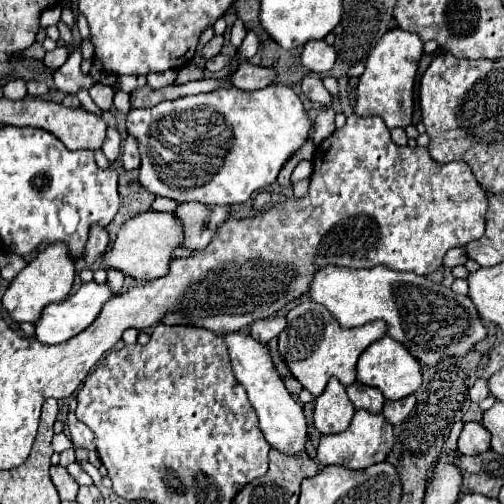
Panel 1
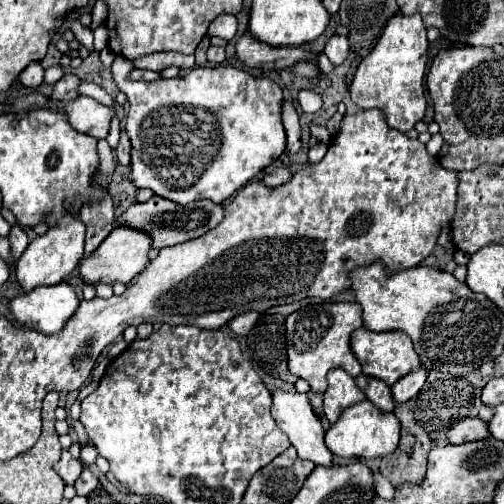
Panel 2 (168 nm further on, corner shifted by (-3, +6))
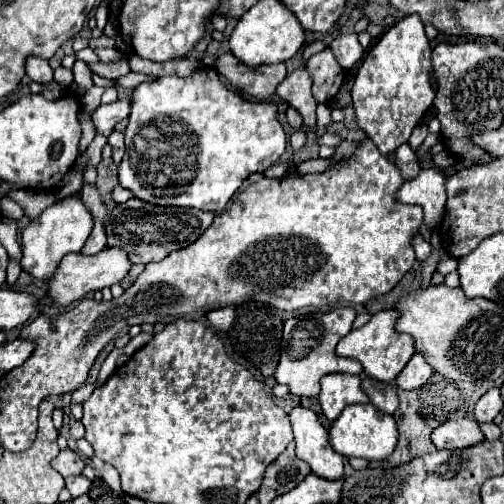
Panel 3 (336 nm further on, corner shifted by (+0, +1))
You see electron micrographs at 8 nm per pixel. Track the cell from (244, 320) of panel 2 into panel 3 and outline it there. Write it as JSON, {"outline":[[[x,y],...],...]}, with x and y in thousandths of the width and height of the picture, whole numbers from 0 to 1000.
{"outline":[[[444,607],[444,611],[433,611],[433,615],[417,615],[409,623],[409,635],[433,655],[452,655],[464,639],[464,627],[468,627],[464,607]]]}

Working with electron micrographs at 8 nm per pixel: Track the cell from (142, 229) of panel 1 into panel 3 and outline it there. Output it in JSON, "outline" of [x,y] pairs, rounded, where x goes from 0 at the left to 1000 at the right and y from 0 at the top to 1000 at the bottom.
{"outline":[[[206,492],[190,508],[167,508],[167,504],[131,504],[123,520],[115,524],[115,536],[107,548],[95,556],[95,587],[111,607],[131,611],[147,595],[167,591],[175,579],[190,579],[202,571],[214,571],[222,563],[234,563],[258,536],[258,520],[242,496],[218,496]]]}

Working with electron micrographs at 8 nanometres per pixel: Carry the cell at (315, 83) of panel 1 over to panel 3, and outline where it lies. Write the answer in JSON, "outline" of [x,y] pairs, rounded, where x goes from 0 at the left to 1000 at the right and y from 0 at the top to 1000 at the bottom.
{"outline":[[[448,103],[437,107],[425,123],[425,139],[440,147],[460,171],[468,171],[474,181],[488,183],[510,198],[528,198],[548,183],[548,171],[563,159],[567,151],[567,131],[563,127],[540,127],[540,131],[512,131],[496,135],[484,131],[464,107]]]}

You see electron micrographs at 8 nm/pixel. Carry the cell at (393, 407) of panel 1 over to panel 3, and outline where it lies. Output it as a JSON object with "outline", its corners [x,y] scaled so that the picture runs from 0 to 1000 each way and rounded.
{"outline":[[[833,698],[821,702],[821,710],[813,710],[813,718],[802,726],[802,734],[790,742],[786,750],[786,766],[802,770],[802,774],[821,774],[833,770],[853,746],[857,746],[857,726],[845,722],[841,706]]]}

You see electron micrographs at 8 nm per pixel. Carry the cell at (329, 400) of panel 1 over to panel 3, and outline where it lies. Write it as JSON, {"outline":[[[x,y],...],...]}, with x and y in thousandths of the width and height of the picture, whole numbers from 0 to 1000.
{"outline":[[[647,742],[639,754],[639,774],[631,782],[639,817],[651,833],[667,833],[675,813],[690,802],[730,798],[730,786],[714,770],[714,746],[698,742]]]}

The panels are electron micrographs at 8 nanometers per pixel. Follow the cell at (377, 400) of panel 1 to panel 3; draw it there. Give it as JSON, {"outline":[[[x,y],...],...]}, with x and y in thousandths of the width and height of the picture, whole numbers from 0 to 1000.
{"outline":[[[722,750],[718,774],[730,782],[734,798],[762,821],[782,821],[782,813],[790,810],[790,782],[782,762],[766,762],[742,750]]]}

